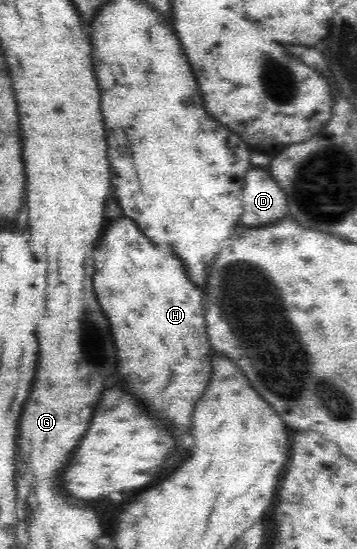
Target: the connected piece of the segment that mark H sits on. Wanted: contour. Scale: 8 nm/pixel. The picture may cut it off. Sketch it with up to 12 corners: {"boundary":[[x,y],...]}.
{"boundary":[[126,215],[93,252],[118,370],[188,434],[212,350],[202,290]]}

